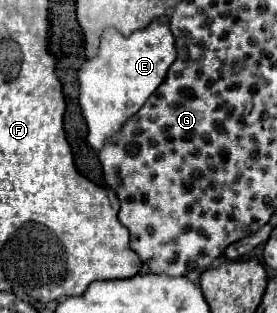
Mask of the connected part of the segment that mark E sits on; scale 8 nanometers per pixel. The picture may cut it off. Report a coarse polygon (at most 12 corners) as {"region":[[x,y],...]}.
{"region":[[167,16],[103,32],[79,68],[87,142],[139,112],[175,56]]}

